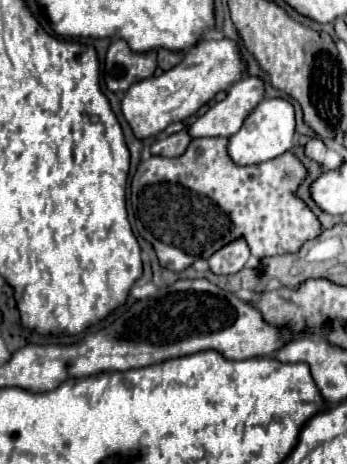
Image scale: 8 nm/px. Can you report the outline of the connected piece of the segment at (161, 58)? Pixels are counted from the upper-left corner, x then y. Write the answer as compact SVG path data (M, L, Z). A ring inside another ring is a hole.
M158 50L158 66L162 70L170 70L176 64L180 64L182 54L180 52L170 52L170 50Z

